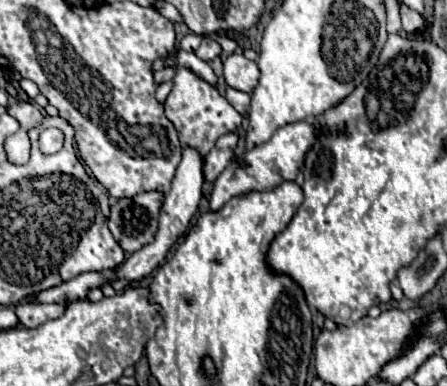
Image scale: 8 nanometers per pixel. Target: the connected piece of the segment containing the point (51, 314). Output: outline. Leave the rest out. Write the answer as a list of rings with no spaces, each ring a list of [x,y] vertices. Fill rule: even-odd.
[[[20,302],[16,306],[16,316],[20,320],[20,324],[24,324],[26,328],[36,328],[40,324],[44,324],[46,320],[54,320],[60,318],[64,314],[66,306],[64,304],[32,304],[32,302]]]

